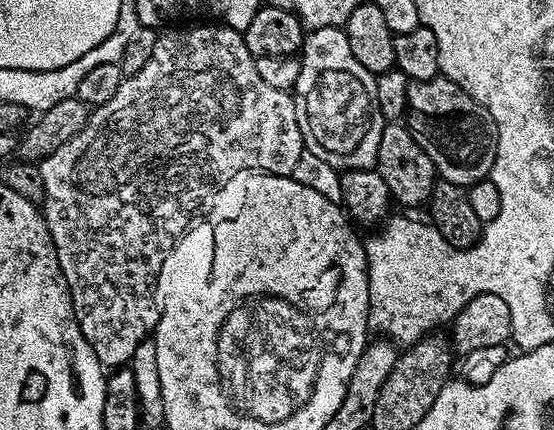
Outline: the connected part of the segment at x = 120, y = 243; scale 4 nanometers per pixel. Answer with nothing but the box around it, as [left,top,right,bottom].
[38,23,305,367]

